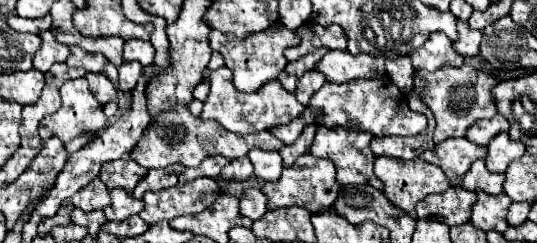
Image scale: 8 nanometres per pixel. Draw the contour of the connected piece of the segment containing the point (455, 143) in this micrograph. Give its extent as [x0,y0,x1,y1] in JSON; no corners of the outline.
[421,137,487,185]

